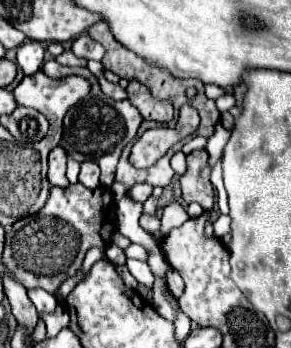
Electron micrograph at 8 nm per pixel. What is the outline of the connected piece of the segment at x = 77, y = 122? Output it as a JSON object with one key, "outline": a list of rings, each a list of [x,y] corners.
{"outline":[[[48,60],[42,66],[42,70],[50,78],[64,78],[64,76],[70,76],[70,74],[82,74],[82,76],[86,76],[90,80],[92,92],[82,102],[78,102],[64,118],[64,136],[62,136],[60,144],[68,152],[68,156],[72,156],[74,160],[78,160],[78,162],[92,160],[92,162],[98,162],[100,168],[110,170],[110,176],[102,176],[104,178],[102,184],[112,186],[116,164],[118,164],[118,158],[122,154],[122,148],[136,136],[136,132],[138,132],[138,128],[142,124],[142,114],[138,112],[138,108],[134,108],[130,104],[130,100],[116,102],[116,100],[104,96],[104,92],[98,86],[98,78],[88,68],[68,68],[68,66],[58,64],[56,60]]]}

